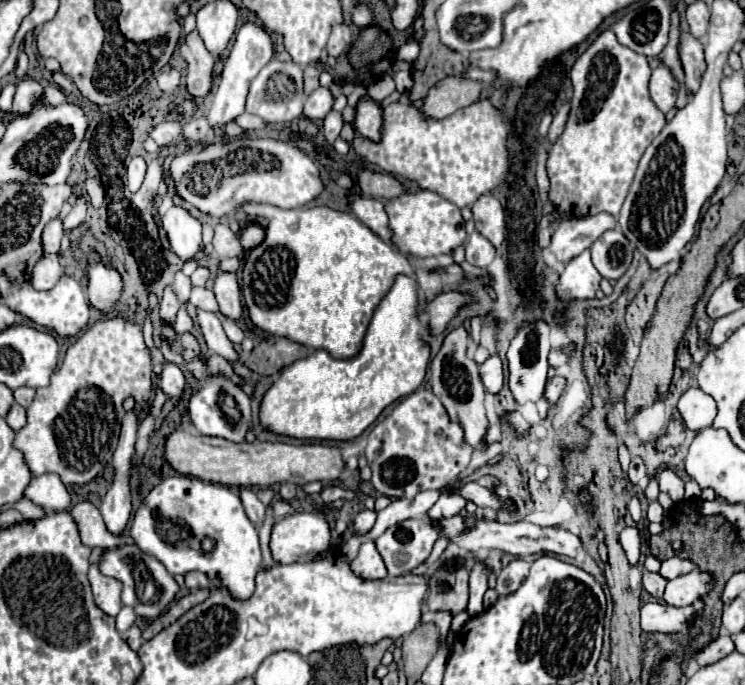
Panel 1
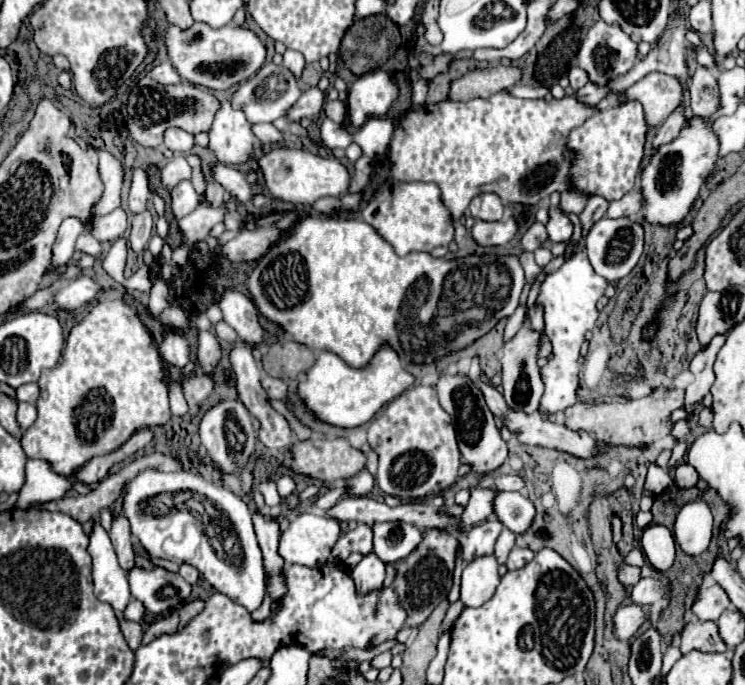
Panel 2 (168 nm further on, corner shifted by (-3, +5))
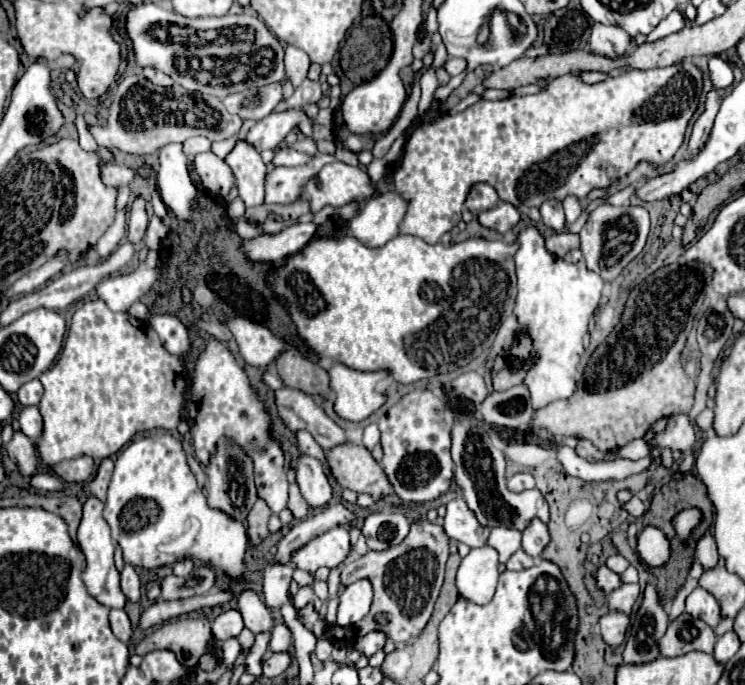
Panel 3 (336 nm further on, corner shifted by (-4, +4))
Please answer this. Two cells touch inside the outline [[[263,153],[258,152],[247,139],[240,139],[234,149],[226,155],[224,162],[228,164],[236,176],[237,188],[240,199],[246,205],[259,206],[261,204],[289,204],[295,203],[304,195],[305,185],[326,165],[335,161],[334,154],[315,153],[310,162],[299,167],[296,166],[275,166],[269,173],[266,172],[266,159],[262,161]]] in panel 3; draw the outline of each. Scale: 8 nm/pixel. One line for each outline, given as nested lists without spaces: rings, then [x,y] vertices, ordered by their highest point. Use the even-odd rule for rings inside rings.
[[[240,139],[223,159],[236,176],[239,197],[246,208],[265,204],[267,161],[262,161],[262,156],[263,153],[248,144],[247,139]]]
[[[315,153],[310,162],[299,167],[275,166],[266,174],[265,204],[295,203],[304,195],[305,185],[326,165],[335,161],[334,154]]]

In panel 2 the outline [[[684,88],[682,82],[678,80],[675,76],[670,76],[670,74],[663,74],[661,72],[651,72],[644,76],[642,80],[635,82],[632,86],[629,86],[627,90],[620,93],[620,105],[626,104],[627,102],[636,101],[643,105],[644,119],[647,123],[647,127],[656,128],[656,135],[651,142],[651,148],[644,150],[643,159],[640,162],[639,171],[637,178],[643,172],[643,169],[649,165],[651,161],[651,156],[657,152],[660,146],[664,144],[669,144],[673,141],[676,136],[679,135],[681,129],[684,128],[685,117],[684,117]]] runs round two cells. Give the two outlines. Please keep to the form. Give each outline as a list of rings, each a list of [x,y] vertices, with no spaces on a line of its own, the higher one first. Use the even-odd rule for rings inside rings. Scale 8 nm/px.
[[[651,72],[620,93],[620,105],[632,101],[640,103],[647,127],[659,129],[667,117],[683,105],[684,88],[675,76]]]
[[[684,106],[676,108],[670,116],[667,117],[665,123],[659,127],[656,131],[655,138],[653,138],[651,142],[651,148],[647,148],[644,150],[643,159],[640,162],[639,171],[637,174],[637,178],[640,177],[640,174],[643,172],[643,169],[649,165],[649,161],[651,161],[651,156],[657,152],[660,146],[664,144],[669,144],[669,142],[673,141],[676,136],[679,135],[681,129],[684,128],[685,117],[684,117]]]

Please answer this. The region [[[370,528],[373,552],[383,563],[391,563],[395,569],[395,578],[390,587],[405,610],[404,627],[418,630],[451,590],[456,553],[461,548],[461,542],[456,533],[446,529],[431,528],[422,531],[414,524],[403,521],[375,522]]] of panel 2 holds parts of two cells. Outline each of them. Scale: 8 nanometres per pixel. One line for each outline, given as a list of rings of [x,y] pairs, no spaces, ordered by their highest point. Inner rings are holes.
[[[403,521],[375,522],[372,530],[373,552],[383,563],[407,557],[422,540],[422,530]]]
[[[431,528],[422,531],[422,540],[407,557],[393,562],[395,578],[390,587],[394,590],[400,606],[405,610],[404,627],[418,630],[433,613],[440,600],[447,598],[452,586],[456,553],[460,548],[461,542],[458,541],[456,533],[448,532],[446,529]]]

